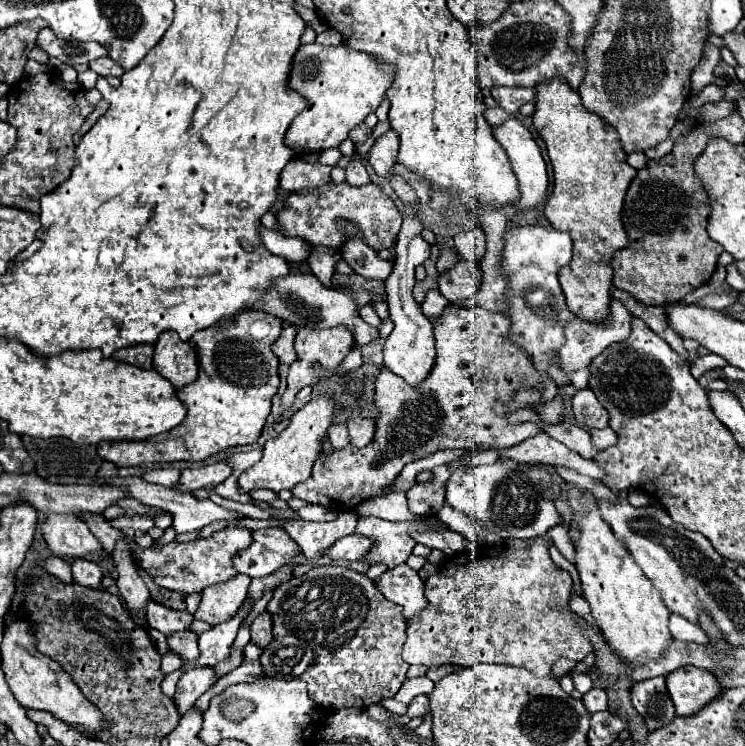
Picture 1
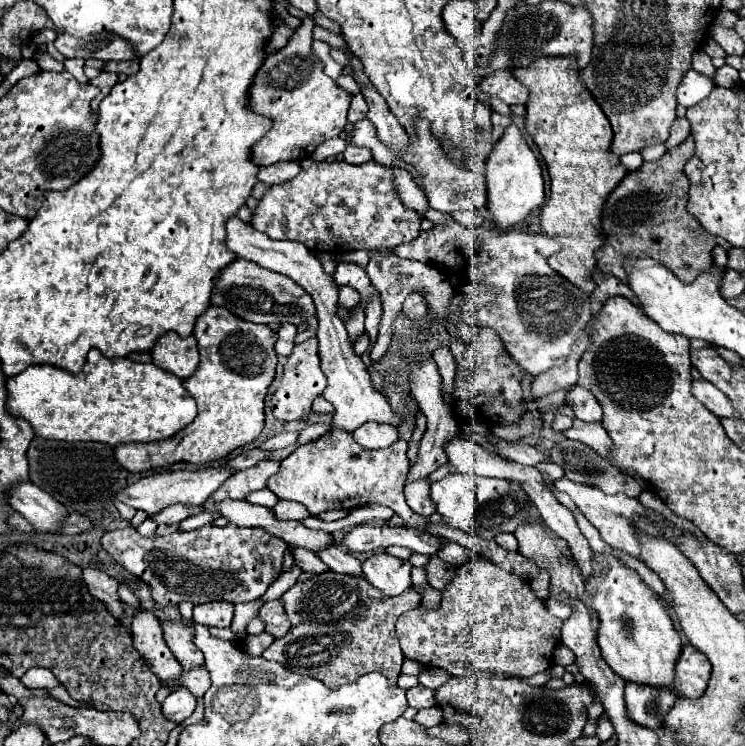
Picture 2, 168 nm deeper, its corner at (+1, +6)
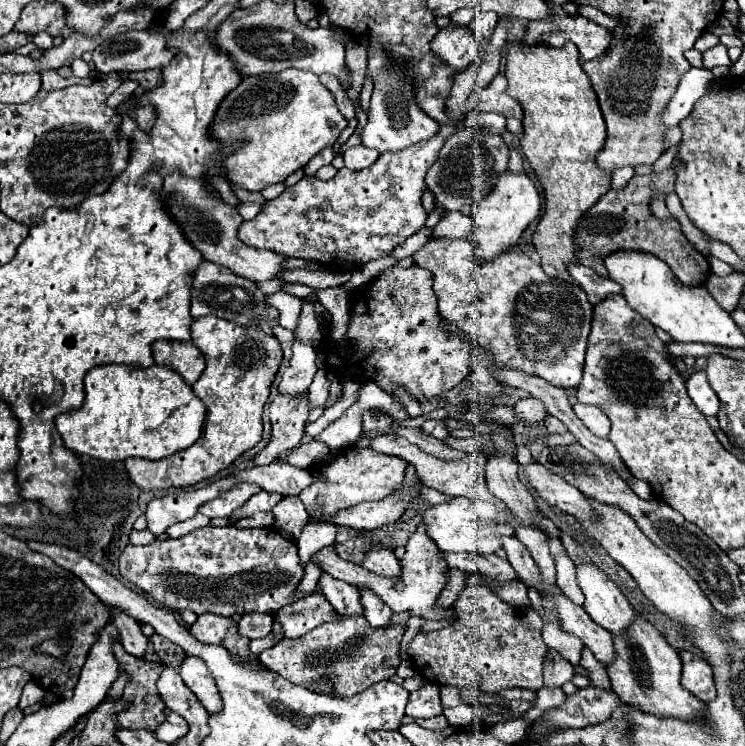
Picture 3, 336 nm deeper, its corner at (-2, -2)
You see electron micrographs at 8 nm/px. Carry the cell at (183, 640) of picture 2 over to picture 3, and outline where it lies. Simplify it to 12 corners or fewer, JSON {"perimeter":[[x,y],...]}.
{"perimeter":[[186,656],[180,666],[184,684],[210,716],[222,698],[206,662]]}

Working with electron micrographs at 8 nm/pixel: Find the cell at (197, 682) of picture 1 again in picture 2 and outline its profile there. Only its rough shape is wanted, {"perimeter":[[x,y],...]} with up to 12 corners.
{"perimeter":[[185,686],[163,702],[163,714],[177,724],[195,710],[195,696]]}

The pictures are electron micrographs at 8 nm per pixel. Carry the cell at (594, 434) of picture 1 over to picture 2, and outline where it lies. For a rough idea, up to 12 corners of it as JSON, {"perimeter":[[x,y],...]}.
{"perimeter":[[575,418],[565,436],[607,456],[611,438],[599,422]]}

